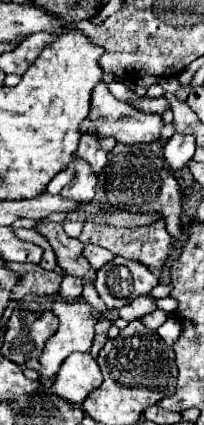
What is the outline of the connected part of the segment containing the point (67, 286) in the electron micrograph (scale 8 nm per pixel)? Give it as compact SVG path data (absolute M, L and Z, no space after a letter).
M68 275L62 281L62 289L56 295L46 295L46 297L50 301L56 301L56 299L72 299L72 297L80 297L80 295L82 295L82 281Z

